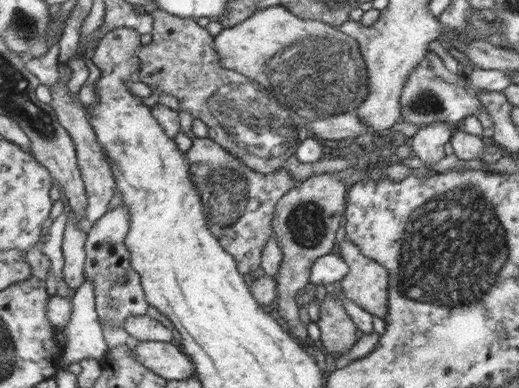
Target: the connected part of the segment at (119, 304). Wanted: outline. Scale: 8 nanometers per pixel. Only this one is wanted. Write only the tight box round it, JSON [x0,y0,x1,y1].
[85,203,148,327]

